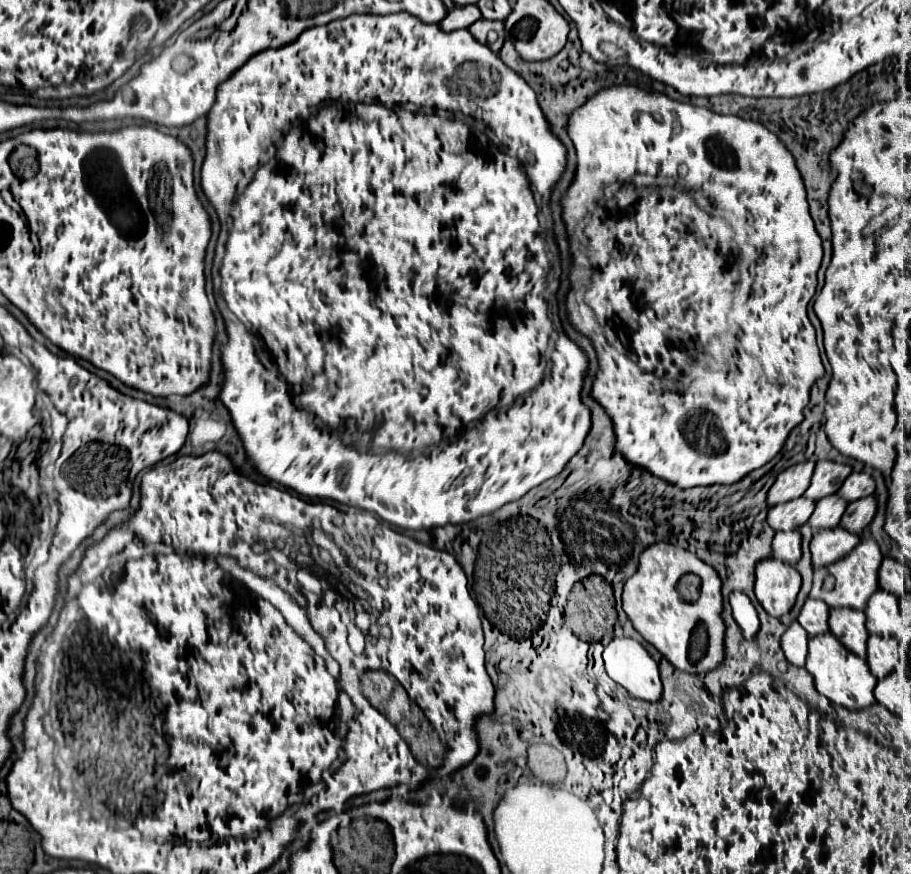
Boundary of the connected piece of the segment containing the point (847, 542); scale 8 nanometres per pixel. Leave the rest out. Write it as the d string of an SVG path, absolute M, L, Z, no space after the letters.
M844 528L814 532L814 538L810 542L812 566L820 568L820 566L834 564L842 556L846 556L858 542L860 538L850 536L850 532L844 532Z

